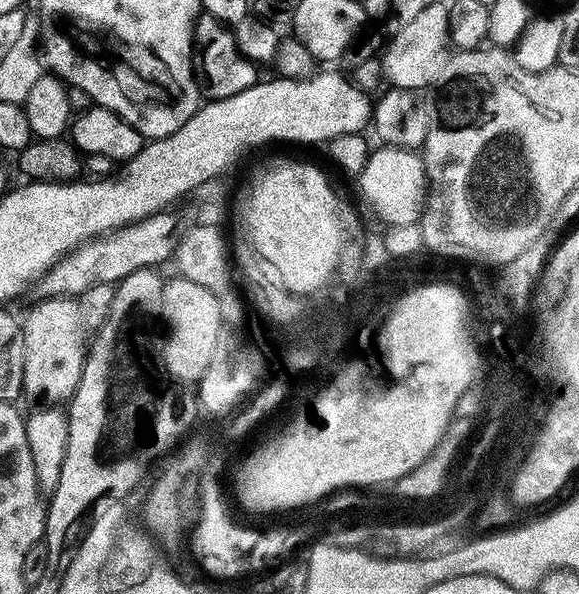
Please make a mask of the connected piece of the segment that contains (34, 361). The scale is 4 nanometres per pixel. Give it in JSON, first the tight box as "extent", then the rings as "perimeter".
{"extent":[20,297,88,403],"perimeter":[[[74,297],[48,299],[39,304],[39,307],[31,309],[26,324],[23,322],[20,327],[24,341],[23,392],[27,396],[30,394],[38,399],[47,399],[50,403],[73,400],[88,352],[83,304]]]}

